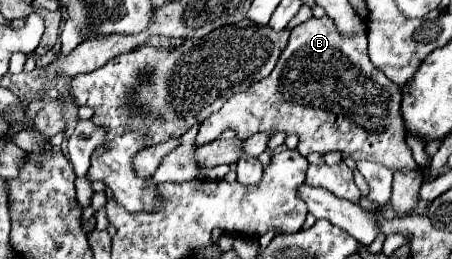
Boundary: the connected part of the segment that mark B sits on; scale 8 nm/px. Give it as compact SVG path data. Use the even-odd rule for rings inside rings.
M311 17L309 21L297 25L291 31L289 43L283 49L275 69L269 77L253 83L247 91L235 93L217 113L213 113L209 119L205 119L199 127L195 145L205 145L215 141L225 129L233 129L239 139L247 139L255 133L267 133L275 135L279 131L295 133L299 137L297 151L301 155L309 155L313 151L325 155L329 151L339 151L345 157L351 157L355 161L375 161L381 163L393 171L407 171L407 169L421 169L407 143L403 141L405 125L403 117L399 113L401 107L401 91L399 87L385 77L385 73L379 73L375 65L371 65L367 55L367 35L357 33L355 37L343 37L337 29L331 17Z

